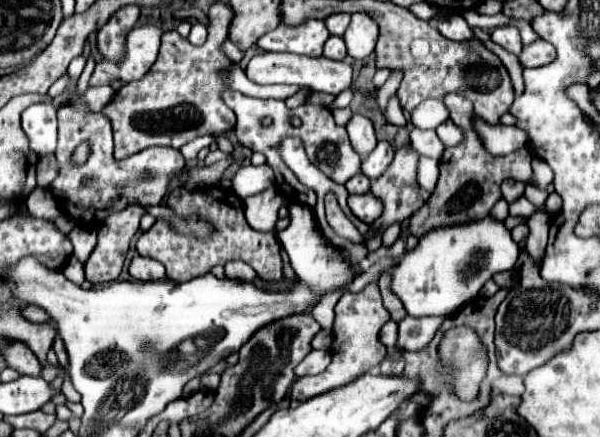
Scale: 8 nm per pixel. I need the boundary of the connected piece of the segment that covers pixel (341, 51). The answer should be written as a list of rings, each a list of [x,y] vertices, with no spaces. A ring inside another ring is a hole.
[[[329,37],[323,49],[323,55],[327,59],[335,59],[335,61],[343,61],[347,57],[347,49],[345,49],[345,41],[341,37]]]

